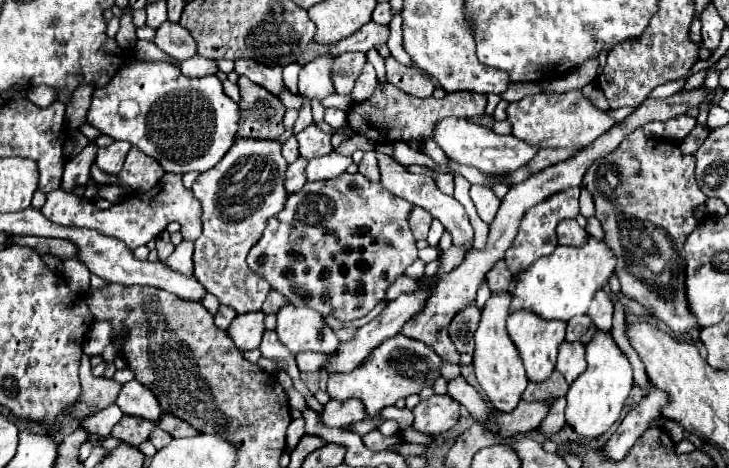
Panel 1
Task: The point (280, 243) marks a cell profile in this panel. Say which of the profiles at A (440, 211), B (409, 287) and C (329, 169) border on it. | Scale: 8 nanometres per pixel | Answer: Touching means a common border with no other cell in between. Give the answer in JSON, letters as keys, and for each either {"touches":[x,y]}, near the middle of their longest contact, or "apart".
{"A":{"touches":[394,194]},"B":{"touches":[392,283]},"C":{"touches":[327,179]}}

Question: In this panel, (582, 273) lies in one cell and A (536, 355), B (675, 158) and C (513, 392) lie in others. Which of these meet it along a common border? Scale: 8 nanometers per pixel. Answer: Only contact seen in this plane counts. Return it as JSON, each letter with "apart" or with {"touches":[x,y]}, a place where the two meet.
{"A":{"touches":[538,316]},"B":{"touches":[611,254]},"C":{"touches":[509,303]}}

